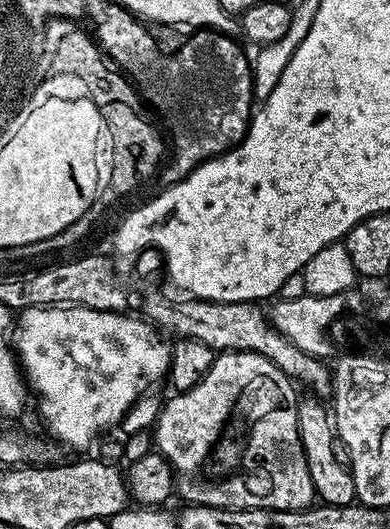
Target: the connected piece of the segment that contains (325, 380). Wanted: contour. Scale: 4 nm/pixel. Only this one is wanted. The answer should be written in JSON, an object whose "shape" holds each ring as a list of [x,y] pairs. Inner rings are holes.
{"shape":[[[145,248],[138,252],[132,261],[133,268],[137,271],[137,280],[145,284],[145,293],[141,300],[145,303],[144,315],[162,333],[173,338],[188,338],[207,342],[214,353],[223,352],[254,352],[260,356],[266,356],[279,370],[292,378],[298,385],[306,384],[310,393],[325,398],[331,392],[331,368],[324,364],[324,359],[307,354],[299,350],[285,337],[277,328],[273,327],[273,321],[268,315],[260,312],[256,303],[248,304],[224,304],[223,302],[211,302],[210,300],[194,300],[192,298],[181,298],[185,300],[168,300],[165,292],[157,283],[163,280],[165,272],[165,257],[157,248]]]}

